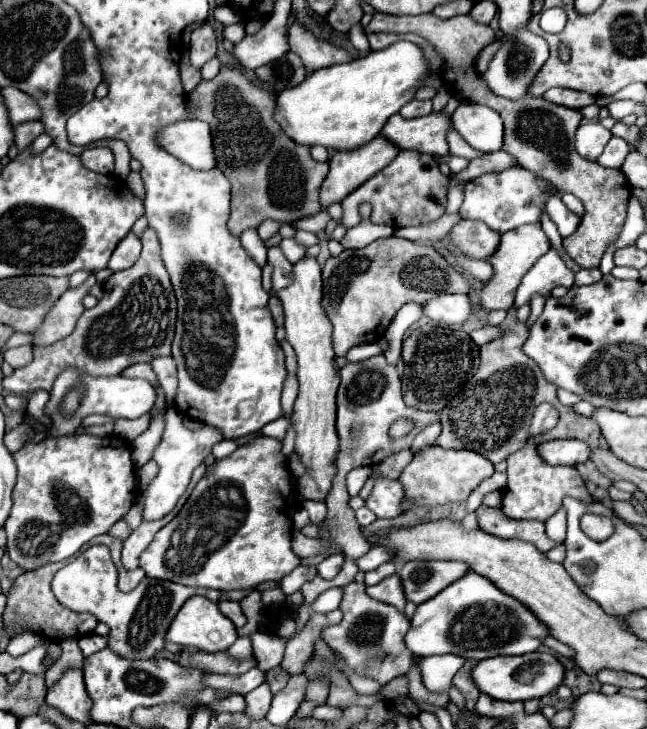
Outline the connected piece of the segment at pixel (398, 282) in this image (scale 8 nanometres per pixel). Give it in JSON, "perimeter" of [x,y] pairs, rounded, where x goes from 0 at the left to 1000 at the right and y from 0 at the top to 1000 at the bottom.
{"perimeter":[[[612,322],[578,331],[563,342],[510,353],[498,369],[498,383],[498,421],[516,446],[513,468],[522,490],[532,490],[547,473],[581,471],[624,416],[658,416],[683,402],[723,402],[730,396],[730,388],[671,339],[643,336]]]}

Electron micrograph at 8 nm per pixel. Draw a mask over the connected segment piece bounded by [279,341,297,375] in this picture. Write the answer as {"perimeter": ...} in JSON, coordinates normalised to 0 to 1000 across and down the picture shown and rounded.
{"perimeter":[[[444,468],[431,469],[440,486],[440,502],[445,512],[457,514],[459,497],[451,475]]]}

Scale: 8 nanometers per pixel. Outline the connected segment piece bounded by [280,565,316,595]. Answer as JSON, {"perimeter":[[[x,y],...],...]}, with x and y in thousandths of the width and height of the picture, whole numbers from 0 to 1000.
{"perimeter":[[[461,775],[451,786],[445,786],[439,794],[433,794],[433,808],[448,816],[454,811],[464,811],[464,805],[485,794],[488,791],[488,778],[470,778],[470,775]]]}

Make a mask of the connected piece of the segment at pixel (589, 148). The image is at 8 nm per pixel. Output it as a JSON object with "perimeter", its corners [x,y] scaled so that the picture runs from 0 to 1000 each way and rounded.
{"perimeter":[[[915,166],[903,169],[890,180],[890,207],[900,215],[906,215],[909,221],[921,221],[930,213],[943,188],[946,188],[946,182],[937,174],[915,169]]]}

